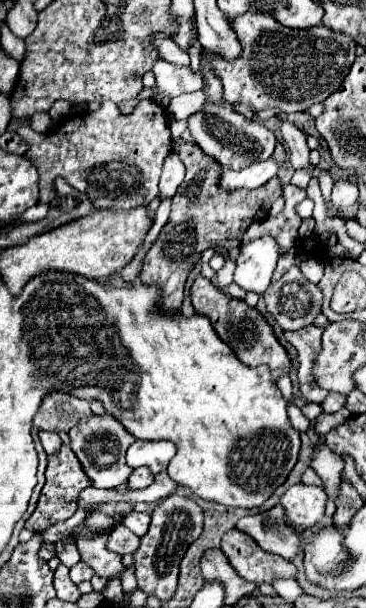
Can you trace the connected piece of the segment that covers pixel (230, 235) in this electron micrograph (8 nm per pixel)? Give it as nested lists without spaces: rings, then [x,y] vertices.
[[[177,139],[173,143],[173,151],[177,151],[181,161],[185,163],[185,181],[179,185],[173,197],[169,221],[161,229],[157,241],[147,251],[143,261],[143,271],[139,275],[143,283],[149,283],[149,285],[157,283],[161,287],[163,311],[179,311],[183,301],[185,279],[205,249],[219,247],[227,253],[239,247],[241,233],[251,223],[265,221],[269,217],[267,213],[271,205],[281,197],[279,177],[269,179],[265,185],[257,189],[225,191],[219,187],[219,179],[223,173],[221,165],[217,165],[217,161],[213,161],[211,157],[205,157],[205,153],[201,153],[201,147],[197,147],[195,143]]]

